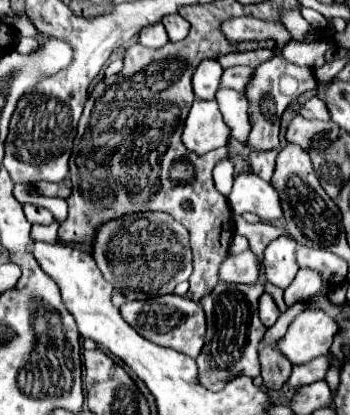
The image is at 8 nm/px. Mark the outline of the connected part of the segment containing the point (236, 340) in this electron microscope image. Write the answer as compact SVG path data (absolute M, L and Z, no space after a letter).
M218 283L216 289L202 299L208 333L206 333L204 349L200 351L196 363L198 363L200 385L204 385L206 389L220 391L228 381L232 381L232 377L238 377L240 373L248 377L260 375L258 347L266 333L266 327L258 319L258 299L262 293L264 293L262 283L254 283L254 285Z

